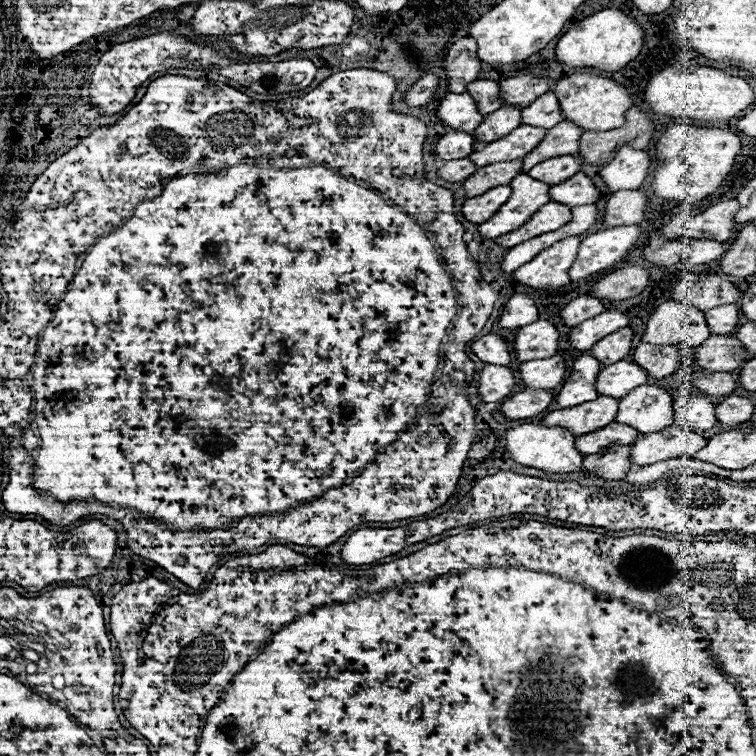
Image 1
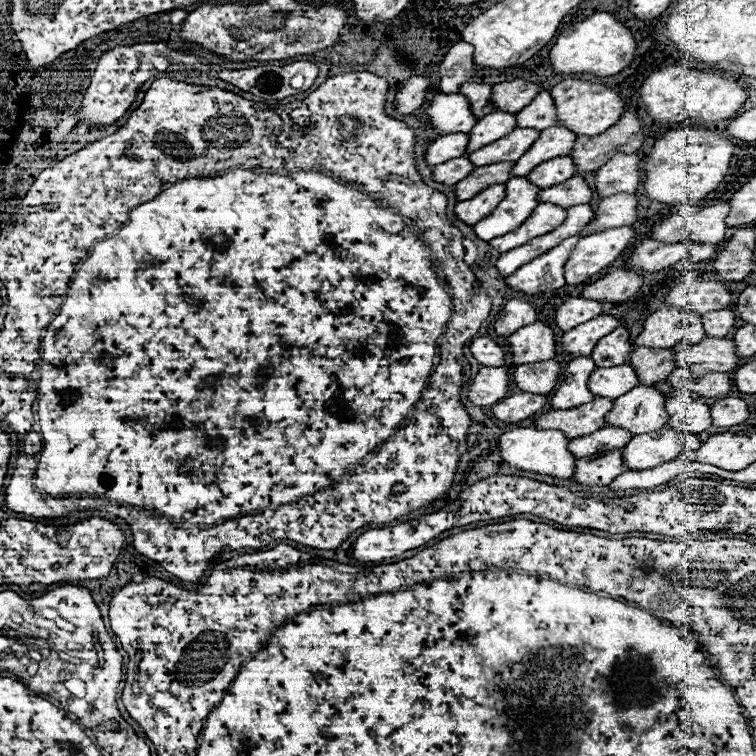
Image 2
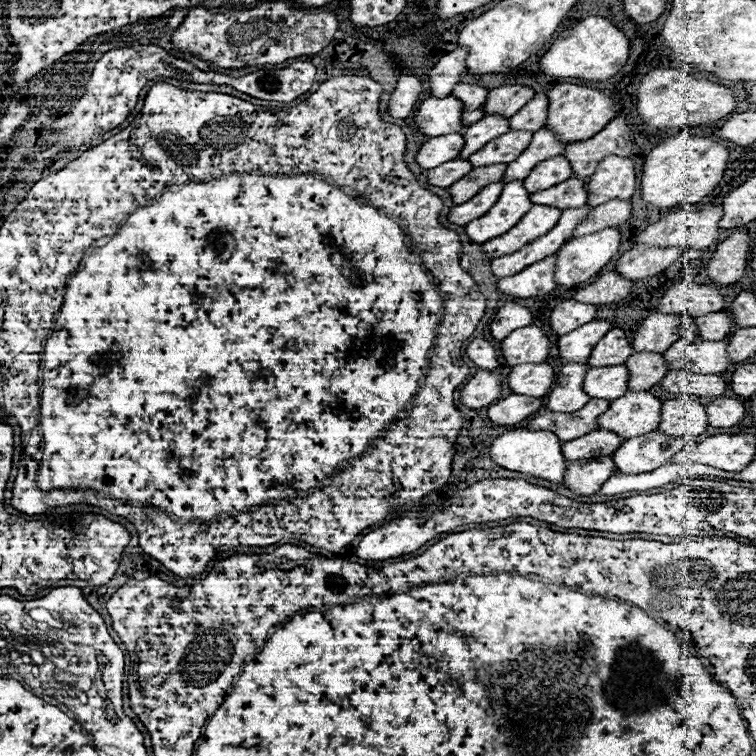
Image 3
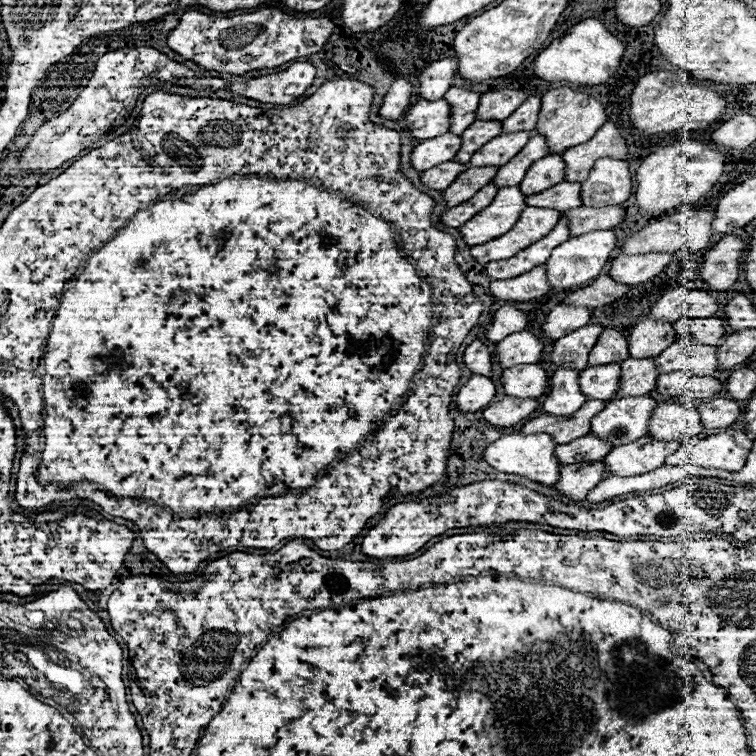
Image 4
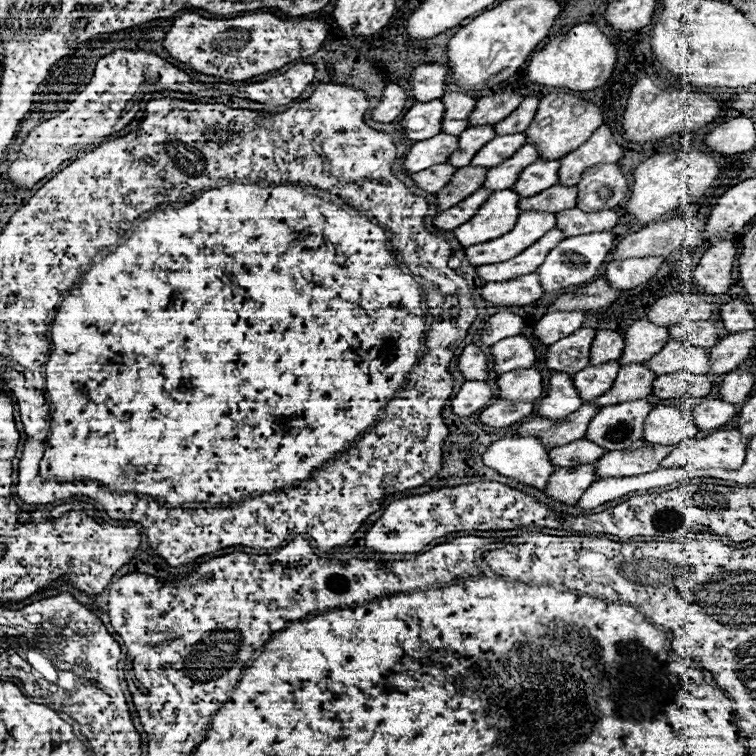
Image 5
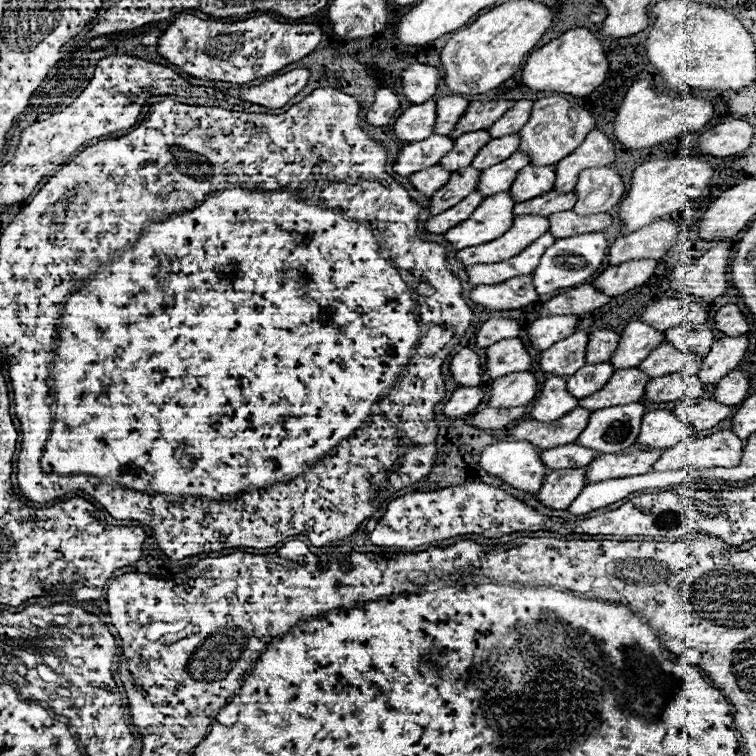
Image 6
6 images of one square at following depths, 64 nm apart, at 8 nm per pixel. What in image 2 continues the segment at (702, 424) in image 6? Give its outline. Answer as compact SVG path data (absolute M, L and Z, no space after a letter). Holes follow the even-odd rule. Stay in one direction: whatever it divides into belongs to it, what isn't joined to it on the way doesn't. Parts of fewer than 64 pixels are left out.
M720 398L712 404L712 422L714 426L736 426L750 416L750 408L742 398Z

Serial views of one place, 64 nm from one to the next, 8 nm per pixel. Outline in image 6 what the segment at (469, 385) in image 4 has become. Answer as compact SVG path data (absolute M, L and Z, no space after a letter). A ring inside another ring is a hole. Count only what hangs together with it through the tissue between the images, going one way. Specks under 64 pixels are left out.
M468 386L468 388L458 388L452 398L448 400L448 404L444 406L444 414L450 418L464 418L476 412L476 408L482 404L484 400L484 386Z

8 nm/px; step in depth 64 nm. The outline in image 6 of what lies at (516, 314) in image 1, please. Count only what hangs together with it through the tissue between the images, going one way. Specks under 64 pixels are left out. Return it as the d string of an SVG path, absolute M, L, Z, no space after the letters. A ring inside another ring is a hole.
M490 318L482 324L482 328L476 336L476 346L488 348L494 342L500 342L506 338L516 338L518 334L520 334L518 320L514 320L514 318Z

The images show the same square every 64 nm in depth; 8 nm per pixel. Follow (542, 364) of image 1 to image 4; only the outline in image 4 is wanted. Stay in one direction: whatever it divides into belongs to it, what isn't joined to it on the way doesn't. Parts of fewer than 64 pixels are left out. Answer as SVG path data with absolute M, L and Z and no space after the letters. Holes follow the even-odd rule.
M520 364L504 370L502 386L508 396L540 398L548 388L548 374L538 364Z

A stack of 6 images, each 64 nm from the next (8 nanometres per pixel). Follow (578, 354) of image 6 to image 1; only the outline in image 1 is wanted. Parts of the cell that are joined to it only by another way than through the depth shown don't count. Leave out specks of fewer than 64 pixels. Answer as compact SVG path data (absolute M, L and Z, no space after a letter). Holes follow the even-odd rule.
M606 310L594 318L584 320L582 324L574 326L570 332L570 344L578 350L590 350L598 340L602 340L604 336L608 336L628 324L630 324L630 318L626 312Z

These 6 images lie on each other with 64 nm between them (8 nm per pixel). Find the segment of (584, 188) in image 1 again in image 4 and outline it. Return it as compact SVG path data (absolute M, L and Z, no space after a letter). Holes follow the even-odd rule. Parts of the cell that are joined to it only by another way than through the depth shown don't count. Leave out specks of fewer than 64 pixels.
M560 182L544 192L528 196L528 206L554 208L560 212L568 212L572 208L578 208L580 204L582 204L582 196L578 182Z

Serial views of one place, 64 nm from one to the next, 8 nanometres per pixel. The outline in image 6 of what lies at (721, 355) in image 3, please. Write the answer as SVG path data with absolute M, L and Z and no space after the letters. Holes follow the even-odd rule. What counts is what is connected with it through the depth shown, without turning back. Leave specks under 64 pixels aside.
M662 342L644 362L640 362L640 368L648 372L648 376L666 376L668 372L680 372L686 370L690 374L698 374L702 366L702 356L694 352L682 352L676 350L672 344Z

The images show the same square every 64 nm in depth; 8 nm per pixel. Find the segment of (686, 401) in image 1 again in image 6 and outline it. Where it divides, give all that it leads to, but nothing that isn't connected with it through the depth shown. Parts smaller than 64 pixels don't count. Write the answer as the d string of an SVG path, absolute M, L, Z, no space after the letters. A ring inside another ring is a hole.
M652 410L644 414L642 432L638 436L638 444L648 448L672 448L678 442L690 438L694 428L674 416L672 410Z

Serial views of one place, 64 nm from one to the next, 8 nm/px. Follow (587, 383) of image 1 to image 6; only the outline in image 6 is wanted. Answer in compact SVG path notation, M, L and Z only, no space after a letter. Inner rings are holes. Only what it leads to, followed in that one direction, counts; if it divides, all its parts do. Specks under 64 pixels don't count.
M552 376L544 382L544 388L530 410L530 416L540 422L554 422L578 408L578 398L574 398L566 388L566 378Z

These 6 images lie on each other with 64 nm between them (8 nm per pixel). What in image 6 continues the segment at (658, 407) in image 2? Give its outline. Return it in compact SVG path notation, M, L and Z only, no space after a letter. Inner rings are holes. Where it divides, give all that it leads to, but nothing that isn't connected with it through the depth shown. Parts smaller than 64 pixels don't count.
M642 402L596 410L576 442L584 444L586 448L600 450L600 454L620 452L636 442L644 412L646 408Z

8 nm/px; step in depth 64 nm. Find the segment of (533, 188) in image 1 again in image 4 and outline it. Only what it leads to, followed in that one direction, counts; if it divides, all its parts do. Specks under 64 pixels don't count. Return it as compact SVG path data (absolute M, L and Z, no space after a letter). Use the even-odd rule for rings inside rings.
M520 186L500 188L498 196L488 208L484 208L478 216L474 216L464 226L460 226L464 242L468 246L476 246L512 230L512 226L526 208L524 200L526 196L522 194Z

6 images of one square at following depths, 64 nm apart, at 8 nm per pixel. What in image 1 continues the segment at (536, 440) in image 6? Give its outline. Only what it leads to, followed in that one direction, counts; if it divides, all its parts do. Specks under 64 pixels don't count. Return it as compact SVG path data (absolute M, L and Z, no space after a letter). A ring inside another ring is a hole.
M598 396L596 400L584 402L580 406L554 410L542 422L548 426L568 428L576 436L582 436L612 424L618 414L618 402L620 400L612 396Z

